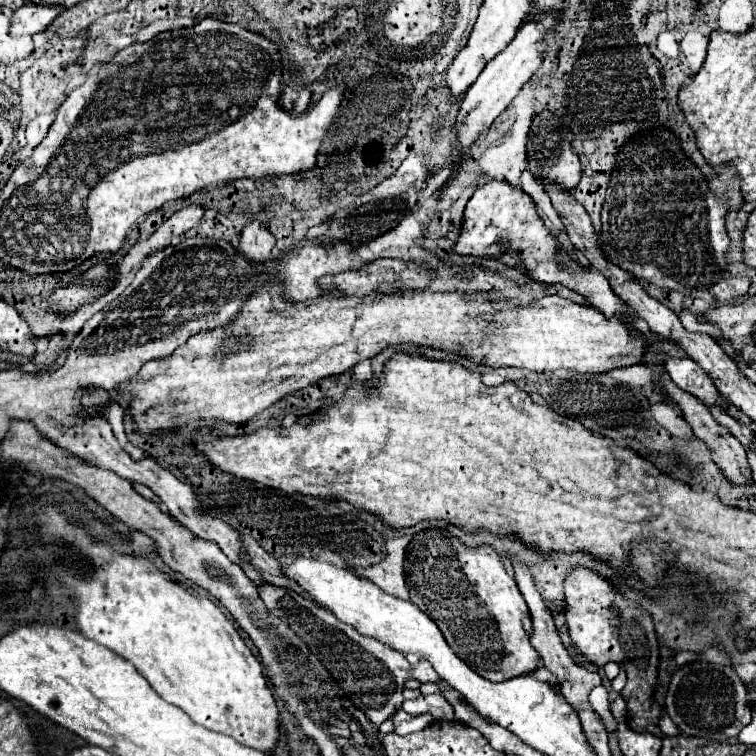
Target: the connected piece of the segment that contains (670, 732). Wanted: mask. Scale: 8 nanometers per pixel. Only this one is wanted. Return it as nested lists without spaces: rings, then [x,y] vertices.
[[[663,714],[660,717],[658,725],[661,731],[667,736],[676,736],[681,733],[668,714]]]

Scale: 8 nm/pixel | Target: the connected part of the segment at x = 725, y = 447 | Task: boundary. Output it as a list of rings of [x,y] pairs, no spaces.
[[[662,366],[656,368],[656,372],[658,372],[660,378],[662,378],[664,390],[666,390],[668,396],[680,406],[680,410],[682,410],[682,414],[684,414],[684,420],[692,426],[694,436],[696,436],[698,440],[702,440],[702,442],[712,450],[712,460],[718,464],[718,468],[722,470],[722,474],[726,476],[726,480],[730,480],[730,482],[734,482],[734,484],[748,484],[748,482],[754,482],[754,480],[752,480],[752,474],[750,474],[750,464],[748,464],[748,460],[746,460],[746,450],[744,450],[744,446],[740,444],[740,440],[736,440],[736,438],[728,432],[728,428],[720,426],[720,424],[714,420],[714,416],[710,414],[710,410],[708,410],[700,400],[696,400],[692,394],[688,394],[688,392],[684,392],[684,390],[680,390],[680,388],[668,378],[668,374],[666,374],[666,370],[664,370]]]

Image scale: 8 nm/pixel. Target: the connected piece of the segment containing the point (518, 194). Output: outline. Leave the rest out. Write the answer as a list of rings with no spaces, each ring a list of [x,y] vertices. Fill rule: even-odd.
[[[490,180],[488,184],[478,188],[476,194],[468,200],[462,220],[462,234],[454,244],[454,252],[460,256],[496,258],[510,268],[518,268],[524,276],[534,282],[564,284],[584,294],[584,298],[590,300],[590,306],[600,310],[606,318],[622,314],[628,324],[634,322],[620,298],[608,286],[608,280],[604,276],[600,278],[598,272],[588,272],[580,264],[572,262],[572,258],[564,250],[560,250],[558,240],[550,236],[548,228],[536,212],[534,200],[520,188],[510,186],[508,182]],[[512,254],[516,254],[516,258],[512,258]]]

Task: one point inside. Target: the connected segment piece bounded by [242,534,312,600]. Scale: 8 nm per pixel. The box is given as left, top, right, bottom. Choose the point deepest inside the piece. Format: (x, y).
(270, 567)

